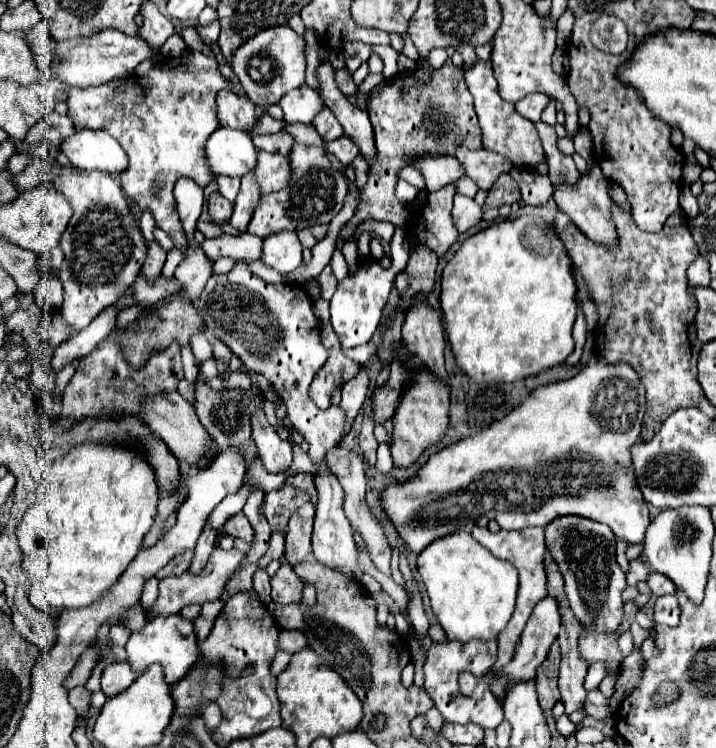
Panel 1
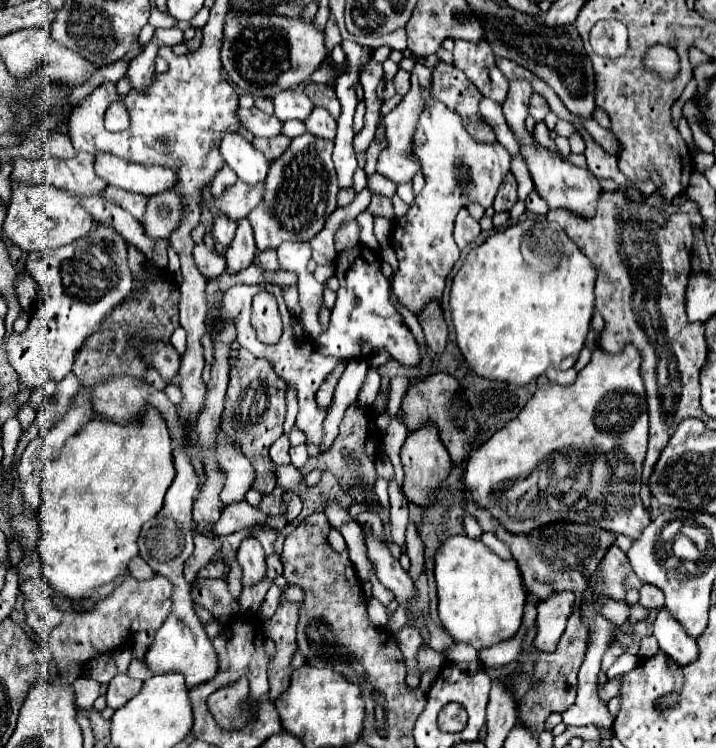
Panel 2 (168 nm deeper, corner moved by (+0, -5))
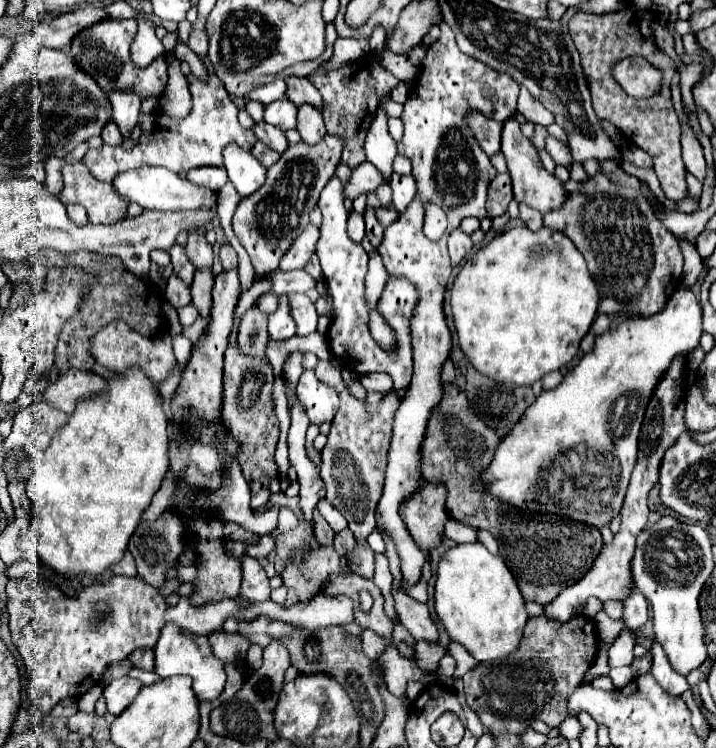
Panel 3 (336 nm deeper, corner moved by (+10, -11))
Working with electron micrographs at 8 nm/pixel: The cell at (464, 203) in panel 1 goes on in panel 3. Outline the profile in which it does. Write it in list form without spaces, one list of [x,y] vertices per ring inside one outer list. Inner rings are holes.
[[[456,229],[448,237],[448,249],[452,257],[452,267],[456,267],[466,257],[466,253],[472,249],[472,241],[466,233],[462,233],[462,229]]]

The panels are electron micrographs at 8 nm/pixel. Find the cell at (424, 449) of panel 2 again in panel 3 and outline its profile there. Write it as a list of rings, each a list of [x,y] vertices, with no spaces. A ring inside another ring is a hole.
[[[426,483],[424,491],[418,491],[400,509],[400,515],[408,525],[412,539],[424,551],[432,551],[442,543],[444,525],[450,519],[444,501],[446,501],[446,487]]]

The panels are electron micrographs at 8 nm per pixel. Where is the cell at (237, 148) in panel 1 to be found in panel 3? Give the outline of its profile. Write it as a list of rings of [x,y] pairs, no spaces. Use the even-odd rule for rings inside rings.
[[[234,143],[224,149],[224,167],[228,171],[228,179],[242,197],[252,195],[264,185],[266,167],[250,151],[244,151]]]

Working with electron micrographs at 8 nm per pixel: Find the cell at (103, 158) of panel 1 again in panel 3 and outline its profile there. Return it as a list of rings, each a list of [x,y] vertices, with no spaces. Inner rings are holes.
[[[140,167],[126,171],[114,179],[114,189],[124,195],[128,201],[142,205],[144,209],[156,211],[198,211],[198,209],[216,209],[218,191],[210,187],[196,187],[188,179],[180,179],[176,173],[164,167]]]

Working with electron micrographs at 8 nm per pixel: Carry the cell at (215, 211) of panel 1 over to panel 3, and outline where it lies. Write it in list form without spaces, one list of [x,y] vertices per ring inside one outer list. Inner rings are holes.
[[[224,243],[224,245],[220,247],[220,261],[222,261],[224,271],[238,269],[238,257],[236,257],[236,251],[232,249],[230,243]]]

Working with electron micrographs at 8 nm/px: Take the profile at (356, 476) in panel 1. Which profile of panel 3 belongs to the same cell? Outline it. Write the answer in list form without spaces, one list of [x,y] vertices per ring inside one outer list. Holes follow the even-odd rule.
[[[402,589],[394,591],[394,601],[396,601],[396,611],[400,615],[400,623],[410,631],[414,641],[438,643],[438,629],[426,605],[404,595]]]

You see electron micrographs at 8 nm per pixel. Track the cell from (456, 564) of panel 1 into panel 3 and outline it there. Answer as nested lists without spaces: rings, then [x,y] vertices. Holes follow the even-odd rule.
[[[478,541],[456,545],[440,559],[436,613],[450,639],[464,645],[478,661],[506,657],[516,651],[528,621],[524,597],[506,563],[500,559],[500,555],[492,555]]]

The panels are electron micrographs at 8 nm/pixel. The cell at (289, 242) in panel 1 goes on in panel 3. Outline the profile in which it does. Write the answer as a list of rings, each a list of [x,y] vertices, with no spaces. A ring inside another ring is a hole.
[[[310,223],[310,227],[300,233],[300,239],[296,239],[296,243],[292,243],[292,247],[288,249],[288,253],[280,261],[280,269],[282,271],[304,269],[304,265],[308,263],[308,259],[316,251],[316,239],[318,237],[320,237],[320,227],[316,227],[316,225]]]

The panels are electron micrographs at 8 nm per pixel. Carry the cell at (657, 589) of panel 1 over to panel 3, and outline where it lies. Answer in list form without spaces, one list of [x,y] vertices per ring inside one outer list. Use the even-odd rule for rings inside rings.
[[[632,591],[632,595],[624,599],[624,613],[622,613],[624,627],[638,631],[646,623],[646,619],[648,619],[646,597],[640,595],[640,591]]]

